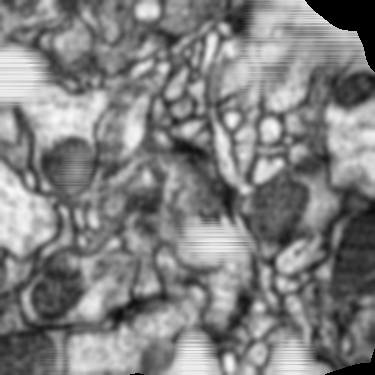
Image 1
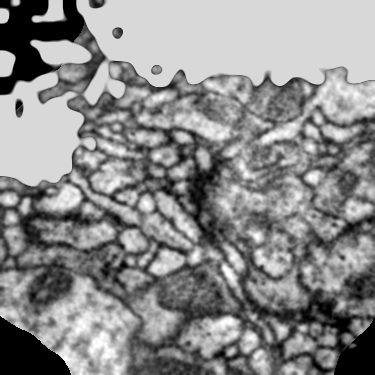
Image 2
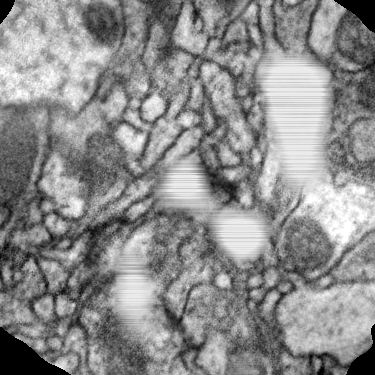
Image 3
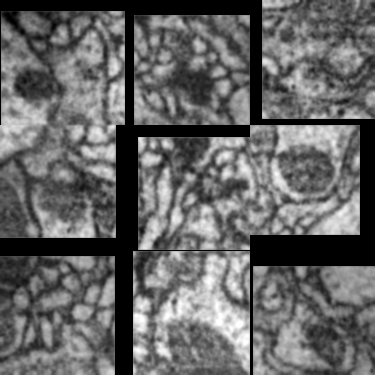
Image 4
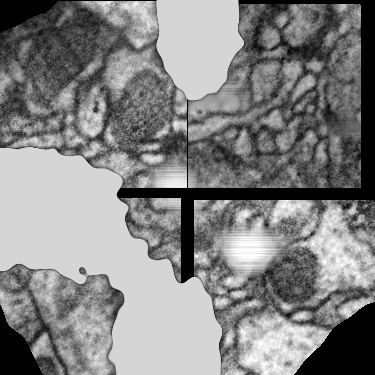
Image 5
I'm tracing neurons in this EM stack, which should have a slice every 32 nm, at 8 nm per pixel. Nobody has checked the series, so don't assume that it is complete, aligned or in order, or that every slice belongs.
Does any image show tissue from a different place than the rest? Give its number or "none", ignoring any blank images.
none

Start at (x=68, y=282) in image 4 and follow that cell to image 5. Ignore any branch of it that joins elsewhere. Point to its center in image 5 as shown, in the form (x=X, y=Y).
(x=73, y=141)

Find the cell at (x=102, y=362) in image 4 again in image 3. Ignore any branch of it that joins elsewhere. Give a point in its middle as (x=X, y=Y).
(x=43, y=307)

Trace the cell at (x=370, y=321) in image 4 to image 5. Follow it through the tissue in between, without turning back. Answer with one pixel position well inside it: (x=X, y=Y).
(x=227, y=371)

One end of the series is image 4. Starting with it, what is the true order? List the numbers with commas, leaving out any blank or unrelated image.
4, 3, 2, 1, 5

